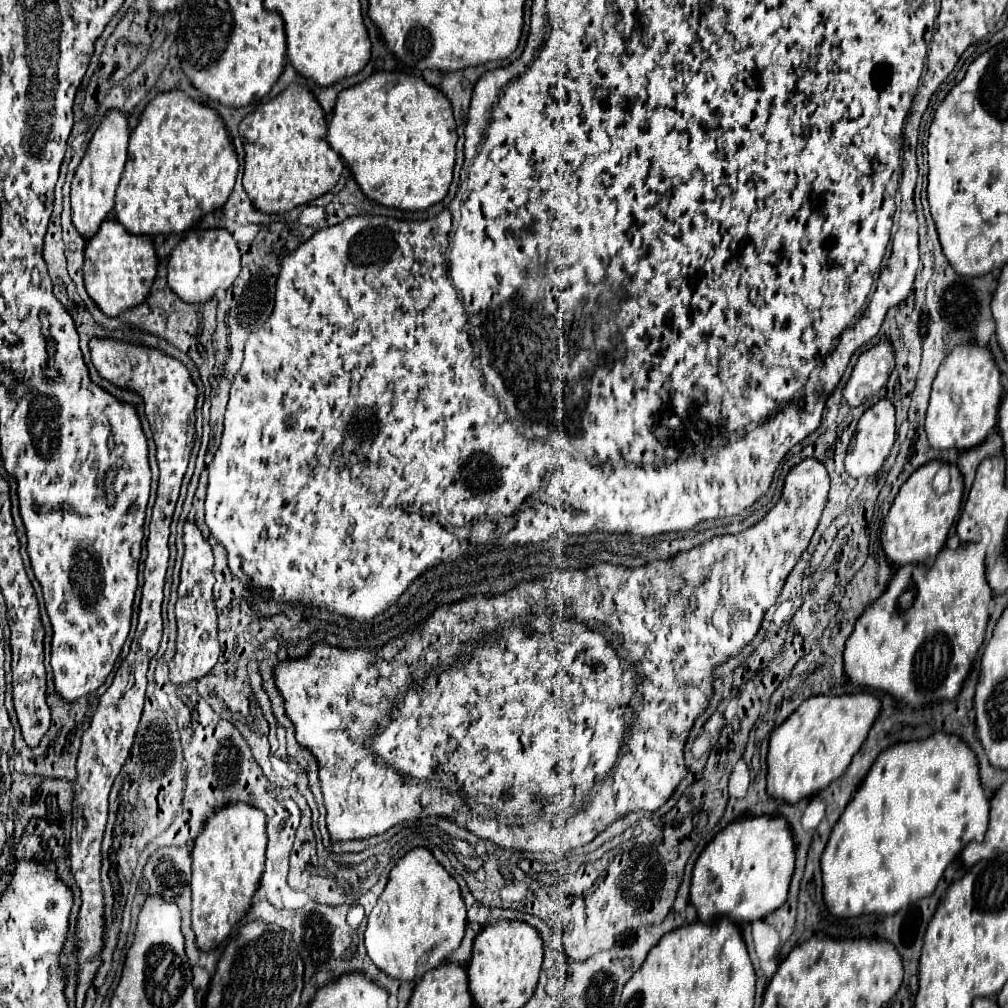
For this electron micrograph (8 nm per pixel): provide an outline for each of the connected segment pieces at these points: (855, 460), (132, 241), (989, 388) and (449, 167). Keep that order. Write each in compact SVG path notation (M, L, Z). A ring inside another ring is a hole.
M879 400L861 416L861 420L857 424L855 436L849 442L849 450L847 450L847 458L845 458L847 472L853 478L873 476L883 466L885 458L889 456L893 442L895 442L895 408L889 400Z
M105 220L101 230L87 240L85 246L85 288L99 310L107 316L123 314L133 306L139 306L149 296L153 278L157 276L157 252L149 236L129 234L117 220Z
M965 342L957 344L943 360L939 374L933 382L931 400L925 418L929 444L935 450L965 450L979 446L997 424L1001 404L1001 372L989 348Z
M377 72L373 76L369 76L367 80L363 80L361 84L353 86L353 88L347 88L339 94L337 98L337 104L335 104L335 110L333 110L333 118L329 122L329 130L327 130L327 142L331 144L331 148L345 160L345 164L349 166L355 182L359 184L361 192L377 202L377 204L383 204L383 206L389 206L389 208L399 208L399 210L427 210L429 206L441 202L445 198L445 194L449 192L449 184L451 184L451 178L453 178L453 166L455 166L455 144L457 144L457 132L455 132L455 118L453 118L453 112L451 112L451 102L447 100L447 96L435 88L435 86L429 86L421 76L415 76L415 74L405 74L405 72Z

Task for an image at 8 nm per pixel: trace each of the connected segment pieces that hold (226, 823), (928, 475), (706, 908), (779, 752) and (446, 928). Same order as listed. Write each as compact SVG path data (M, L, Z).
M237 802L215 812L191 852L193 858L193 932L201 952L219 946L241 916L249 910L251 898L259 888L265 866L265 814L245 802Z
M933 460L915 470L907 482L901 486L899 494L895 496L889 514L883 520L883 530L881 530L881 544L887 554L887 558L895 566L903 564L917 564L917 562L927 562L929 558L937 556L937 552L945 546L947 534L951 524L955 522L959 508L961 508L961 498L963 498L963 476L957 466L951 464L951 486L945 494L935 494L933 490L933 476L937 474L941 462Z
M781 816L739 818L727 828L723 828L697 858L691 878L691 904L697 908L697 916L701 922L709 922L715 916L727 916L735 924L765 918L767 914L775 912L785 904L793 866L795 866L795 844L791 838L791 828L785 822L785 818Z
M867 692L859 694L843 694L843 696L811 696L783 722L779 724L769 740L769 756L767 756L767 792L771 798L785 800L789 804L795 804L803 798L817 796L823 788L827 788L831 782L835 782L851 764L853 756L861 748L861 744L867 738L869 728L873 726L877 714L879 714L881 702Z
M427 848L409 850L389 874L389 882L379 896L373 912L369 914L369 924L365 930L367 954L377 968L387 972L391 978L401 982L417 982L427 970L437 968L453 950L459 948L467 926L465 904L461 890L453 876L433 858Z

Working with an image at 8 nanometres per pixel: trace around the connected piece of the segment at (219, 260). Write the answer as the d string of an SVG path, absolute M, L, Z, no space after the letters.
M225 228L189 232L171 252L169 258L169 288L189 304L209 302L219 290L227 290L241 270L241 254L231 232Z

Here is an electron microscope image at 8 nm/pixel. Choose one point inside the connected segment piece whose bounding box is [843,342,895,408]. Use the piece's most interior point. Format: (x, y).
(873, 368)

